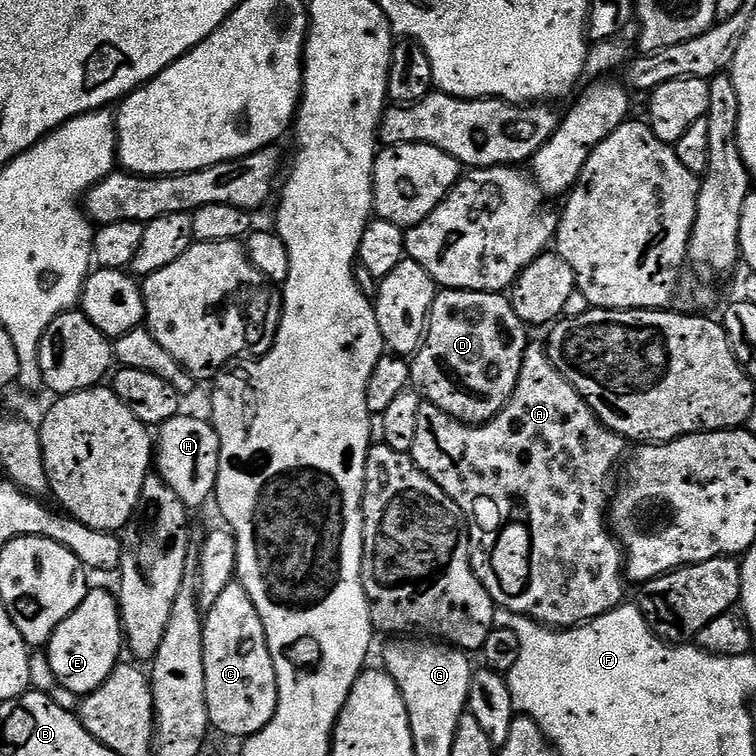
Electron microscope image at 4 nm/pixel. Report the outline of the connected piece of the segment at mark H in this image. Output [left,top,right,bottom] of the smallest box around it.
[154,414,220,510]

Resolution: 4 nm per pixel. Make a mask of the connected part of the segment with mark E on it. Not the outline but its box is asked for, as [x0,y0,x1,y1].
[46,587,125,698]

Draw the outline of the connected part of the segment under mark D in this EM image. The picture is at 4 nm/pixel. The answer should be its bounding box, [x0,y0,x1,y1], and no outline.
[411,291,530,424]

